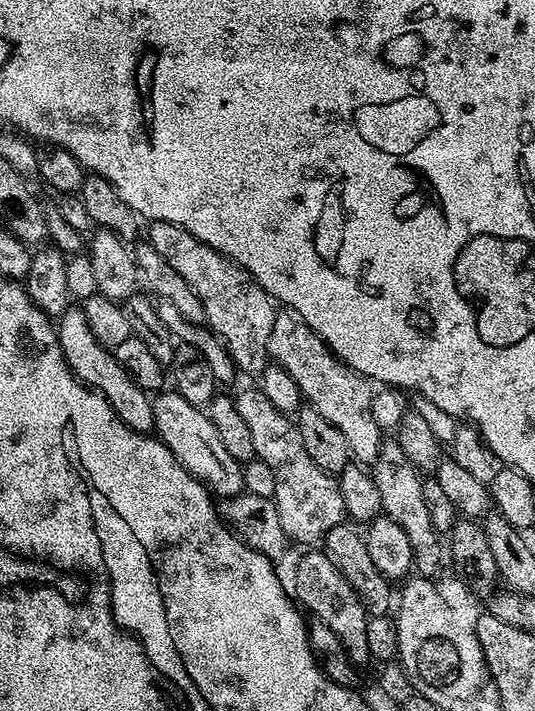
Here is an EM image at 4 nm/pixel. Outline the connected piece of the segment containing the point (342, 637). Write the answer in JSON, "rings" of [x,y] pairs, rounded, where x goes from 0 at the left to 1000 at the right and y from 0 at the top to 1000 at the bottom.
{"rings":[[[576,774],[568,783],[553,793],[553,833],[550,827],[550,838],[555,845],[570,857],[578,855],[589,871],[600,872],[609,880],[617,880],[617,886],[624,886],[624,892],[632,897],[632,903],[647,914],[650,927],[660,935],[690,932],[692,924],[688,910],[684,909],[684,875],[688,873],[688,859],[680,857],[679,847],[669,841],[669,835],[654,824],[654,819],[647,819],[647,813],[639,807],[639,802],[632,802],[632,796],[624,796],[624,790],[613,783],[611,776],[604,774]]]}

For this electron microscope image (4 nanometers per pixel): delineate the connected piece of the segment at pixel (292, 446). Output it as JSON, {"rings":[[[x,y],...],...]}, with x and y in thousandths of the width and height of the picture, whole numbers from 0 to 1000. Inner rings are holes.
{"rings":[[[484,544],[456,546],[449,553],[439,553],[437,561],[445,582],[452,582],[452,594],[460,594],[460,599],[467,605],[467,622],[475,622],[475,633],[484,651],[493,651],[508,662],[510,693],[507,692],[507,696],[516,705],[516,716],[520,717],[520,729],[527,734],[527,745],[538,754],[540,761],[553,764],[555,759],[561,765],[576,765],[568,768],[589,767],[583,765],[589,759],[591,764],[604,761],[611,748],[624,745],[624,740],[641,737],[647,731],[630,671],[619,664],[606,664],[594,655],[587,655],[579,639],[572,639],[572,627],[564,627],[561,603],[533,581],[518,577],[512,565],[505,565],[505,560],[497,560],[497,554],[488,551]]]}

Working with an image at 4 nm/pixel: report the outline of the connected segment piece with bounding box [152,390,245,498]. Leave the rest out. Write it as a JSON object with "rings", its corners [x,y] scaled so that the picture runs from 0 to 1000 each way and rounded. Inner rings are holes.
{"rings":[[[307,549],[286,561],[284,581],[290,612],[363,674],[387,684],[391,692],[411,700],[432,700],[458,691],[458,660],[437,644],[430,644],[422,627],[415,627],[415,616],[407,616],[407,605],[400,605],[400,594],[381,574],[348,565],[348,560],[340,560],[340,554],[327,549]]]}

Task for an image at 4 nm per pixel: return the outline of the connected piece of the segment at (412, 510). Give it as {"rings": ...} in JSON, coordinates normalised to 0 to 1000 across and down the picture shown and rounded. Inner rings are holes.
{"rings":[[[738,616],[720,617],[712,623],[710,637],[693,665],[707,684],[707,695],[714,695],[716,724],[744,734],[744,740],[751,740],[751,745],[759,745],[759,757],[766,757],[776,803],[791,812],[813,812],[813,805],[822,799],[826,759],[804,734],[804,722],[796,719],[796,706],[789,700],[793,675],[787,665],[772,657],[766,644],[759,644],[759,639],[751,639],[751,627]]]}

